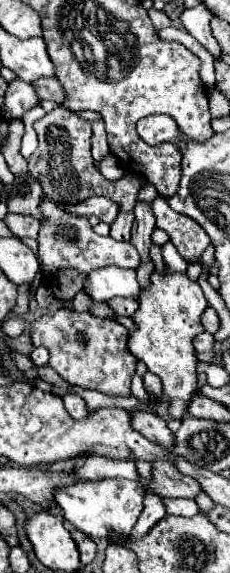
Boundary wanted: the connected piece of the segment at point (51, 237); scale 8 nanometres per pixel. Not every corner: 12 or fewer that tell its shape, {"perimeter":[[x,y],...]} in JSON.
{"perimeter":[[39,204],[43,276],[99,266],[137,270],[131,242],[91,230],[87,218]]}

